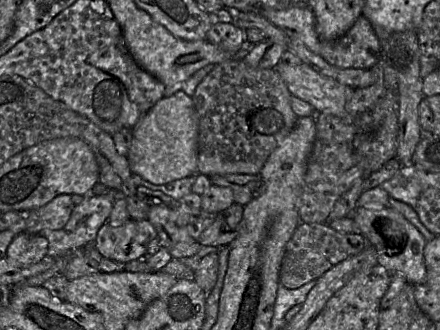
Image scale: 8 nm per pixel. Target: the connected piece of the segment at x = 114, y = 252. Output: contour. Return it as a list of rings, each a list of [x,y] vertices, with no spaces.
[[[128,219],[118,227],[105,223],[98,231],[93,247],[99,256],[127,263],[145,259],[147,247],[158,238],[148,220]]]

